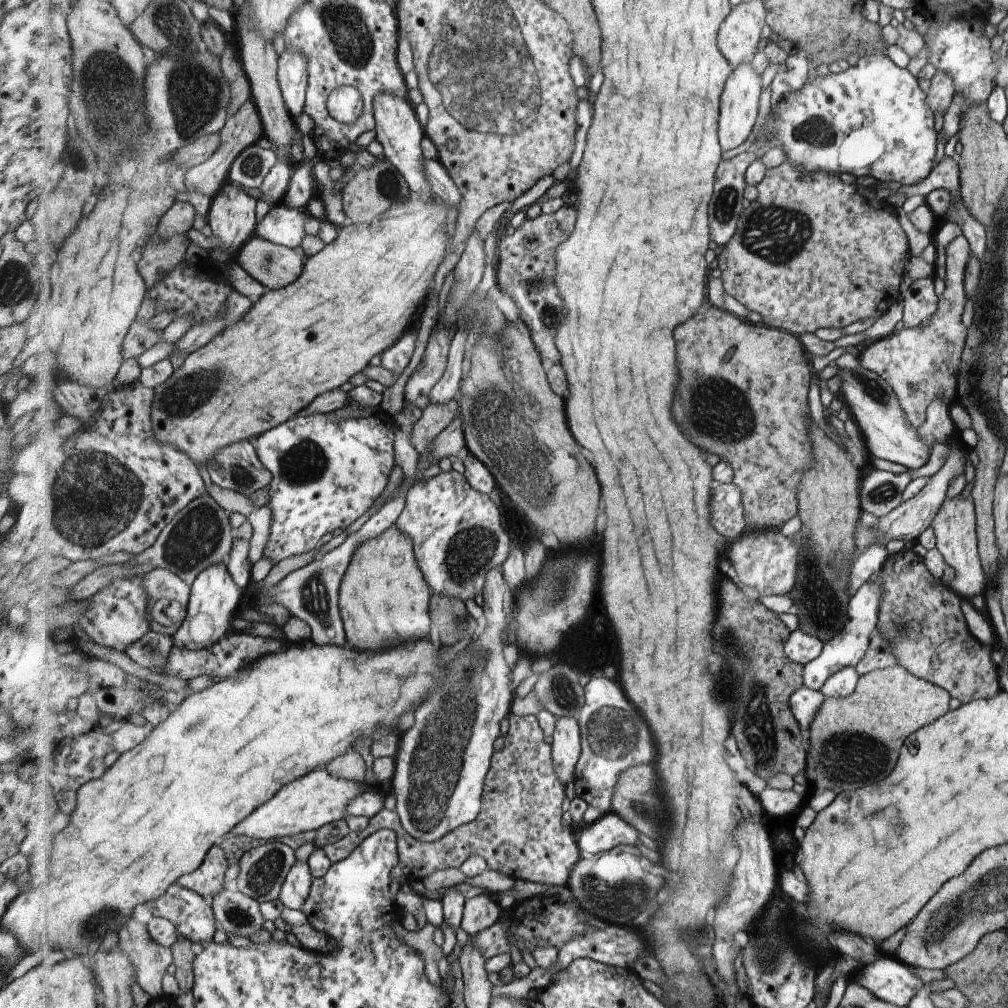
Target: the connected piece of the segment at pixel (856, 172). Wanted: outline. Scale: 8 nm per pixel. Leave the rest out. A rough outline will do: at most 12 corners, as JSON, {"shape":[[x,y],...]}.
{"shape":[[885,55],[815,77],[757,139],[802,171],[913,185],[934,114]]}

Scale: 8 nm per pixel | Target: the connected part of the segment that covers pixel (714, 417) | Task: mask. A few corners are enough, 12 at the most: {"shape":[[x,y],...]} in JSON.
{"shape":[[712,305],[677,328],[677,422],[737,468],[745,532],[816,464],[799,336]]}

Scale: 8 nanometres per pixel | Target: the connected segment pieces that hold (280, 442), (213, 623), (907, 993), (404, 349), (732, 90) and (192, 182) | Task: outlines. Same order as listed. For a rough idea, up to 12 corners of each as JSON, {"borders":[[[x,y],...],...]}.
{"borders":[[[302,413],[262,435],[273,565],[349,528],[396,420]],[[227,565],[199,574],[173,638],[181,650],[229,634],[242,589]],[[887,954],[850,977],[905,1007],[925,986]],[[419,324],[403,337],[382,357],[382,366],[396,377],[409,366]],[[749,62],[721,98],[720,142],[737,148],[759,114],[761,76]],[[251,96],[219,133],[213,156],[186,173],[187,190],[211,199],[243,150],[264,143]]]}

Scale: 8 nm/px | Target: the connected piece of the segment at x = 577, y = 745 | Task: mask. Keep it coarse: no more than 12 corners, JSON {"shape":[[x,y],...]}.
{"shape":[[556,716],[552,754],[566,785],[582,756],[577,716]]}

